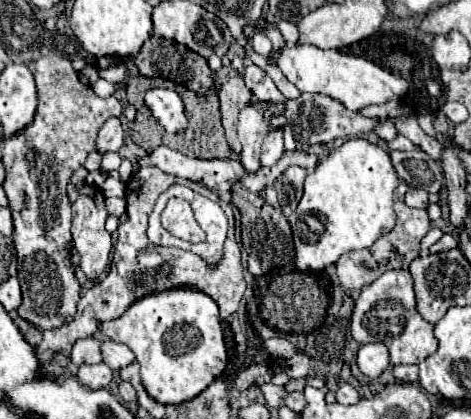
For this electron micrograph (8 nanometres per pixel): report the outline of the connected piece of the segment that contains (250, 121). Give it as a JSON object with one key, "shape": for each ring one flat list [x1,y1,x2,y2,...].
{"shape":[[253,100,245,110,241,110,237,128,239,128,239,140,243,144,241,166,247,172,255,172,261,166,259,152,261,152,263,138,267,134,267,120,263,120,263,110,259,102]]}

